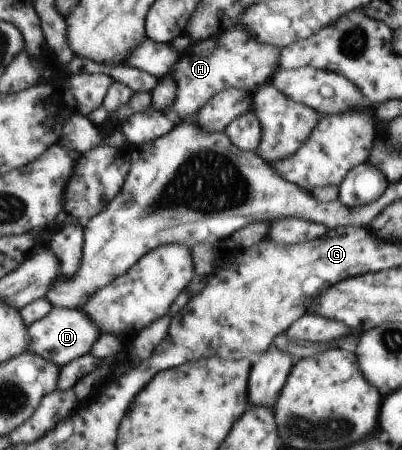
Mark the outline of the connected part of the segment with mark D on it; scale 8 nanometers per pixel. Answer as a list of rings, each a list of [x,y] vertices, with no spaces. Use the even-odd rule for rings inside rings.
[[[55,307],[43,320],[33,322],[31,326],[28,326],[28,332],[29,348],[27,352],[33,352],[33,354],[37,354],[37,356],[45,358],[47,362],[53,362],[59,367],[89,353],[101,334],[101,330],[94,326],[93,320],[87,316],[85,310]]]

